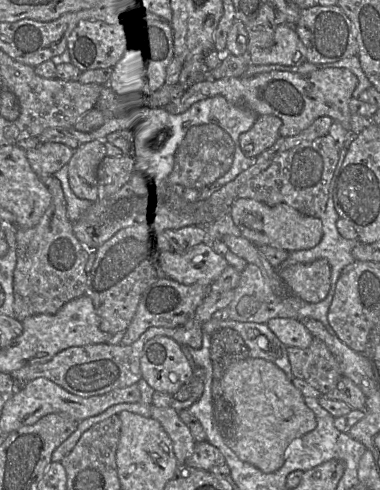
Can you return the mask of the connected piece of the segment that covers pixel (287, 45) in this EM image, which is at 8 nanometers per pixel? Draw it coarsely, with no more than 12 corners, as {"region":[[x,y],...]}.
{"region":[[279,23],[274,44],[249,64],[298,66],[307,50],[293,25]]}

